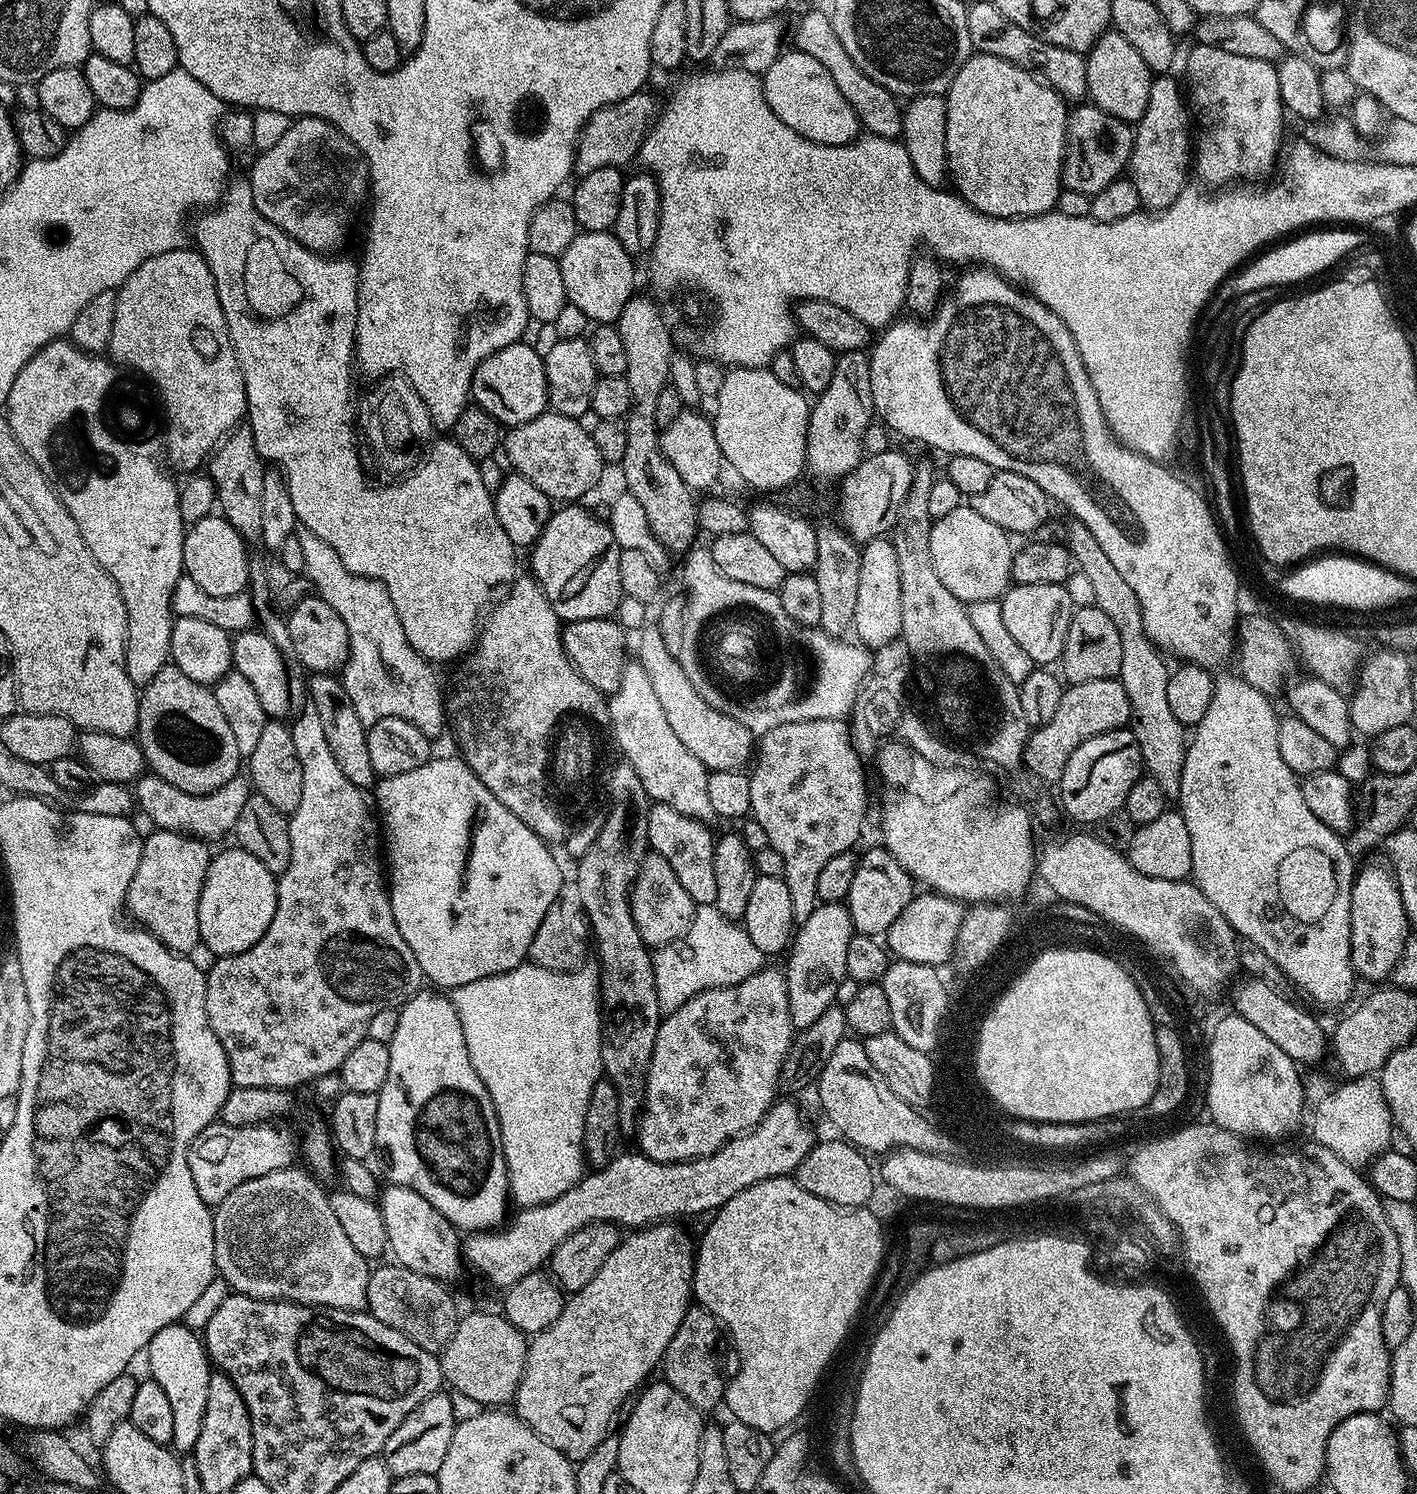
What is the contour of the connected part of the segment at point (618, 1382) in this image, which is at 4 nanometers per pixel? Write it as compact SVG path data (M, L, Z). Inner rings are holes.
M657 1222L639 1230L629 1231L610 1254L610 1258L606 1258L606 1262L602 1262L602 1270L598 1270L598 1274L594 1274L594 1278L590 1278L590 1282L586 1282L586 1286L582 1286L582 1290L571 1293L565 1299L562 1314L558 1314L558 1318L554 1318L552 1325L546 1331L535 1333L531 1337L526 1354L526 1366L522 1370L522 1382L518 1382L516 1391L515 1415L519 1416L526 1426L530 1426L530 1430L537 1432L546 1442L550 1442L550 1446L554 1446L554 1450L558 1450L573 1462L586 1458L586 1454L590 1454L590 1450L594 1450L594 1446L598 1446L598 1442L602 1442L602 1438L609 1435L608 1423L611 1422L612 1415L623 1406L624 1399L628 1395L631 1397L649 1379L647 1376L655 1368L657 1371L661 1367L666 1354L666 1346L670 1346L670 1338L674 1338L674 1330L678 1330L682 1318L688 1313L690 1301L693 1299L694 1240L691 1240L676 1224L679 1223Z

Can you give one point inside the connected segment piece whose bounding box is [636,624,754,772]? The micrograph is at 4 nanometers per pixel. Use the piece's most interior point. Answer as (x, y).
(720, 742)

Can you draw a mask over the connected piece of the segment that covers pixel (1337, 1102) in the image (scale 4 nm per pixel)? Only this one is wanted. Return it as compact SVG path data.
M1375 1075L1357 1076L1343 1081L1345 1084L1337 1086L1333 1092L1328 1092L1316 1104L1316 1113L1312 1116L1312 1136L1315 1143L1326 1146L1326 1150L1334 1150L1342 1162L1351 1164L1353 1168L1360 1170L1371 1165L1376 1157L1389 1151L1391 1142L1391 1130L1394 1127L1392 1111L1384 1097L1384 1091L1379 1079Z

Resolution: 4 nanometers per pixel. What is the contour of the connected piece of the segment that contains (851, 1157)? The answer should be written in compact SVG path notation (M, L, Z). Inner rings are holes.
M843 1138L836 1140L824 1140L813 1143L811 1150L802 1158L802 1162L796 1168L794 1179L802 1190L822 1198L826 1202L835 1204L838 1208L862 1208L869 1203L872 1191L878 1185L874 1175L874 1164L869 1157L859 1148L849 1144ZM873 1176L873 1177L872 1177Z

